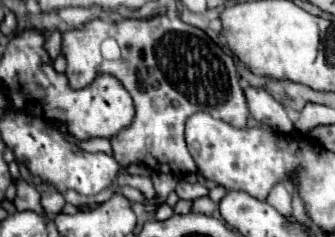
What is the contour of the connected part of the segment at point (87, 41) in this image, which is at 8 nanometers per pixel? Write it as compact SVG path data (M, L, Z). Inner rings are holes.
M154 16L150 20L122 20L116 24L96 18L84 24L84 28L64 34L62 54L68 60L66 76L72 88L84 88L98 74L106 72L116 76L132 94L136 106L134 122L112 138L114 158L122 166L144 164L154 172L174 176L196 172L196 164L184 142L184 122L196 112L208 112L236 128L246 126L248 104L238 84L232 56L228 56L206 32L180 18ZM104 38L114 38L120 44L120 60L108 62L100 56Z

